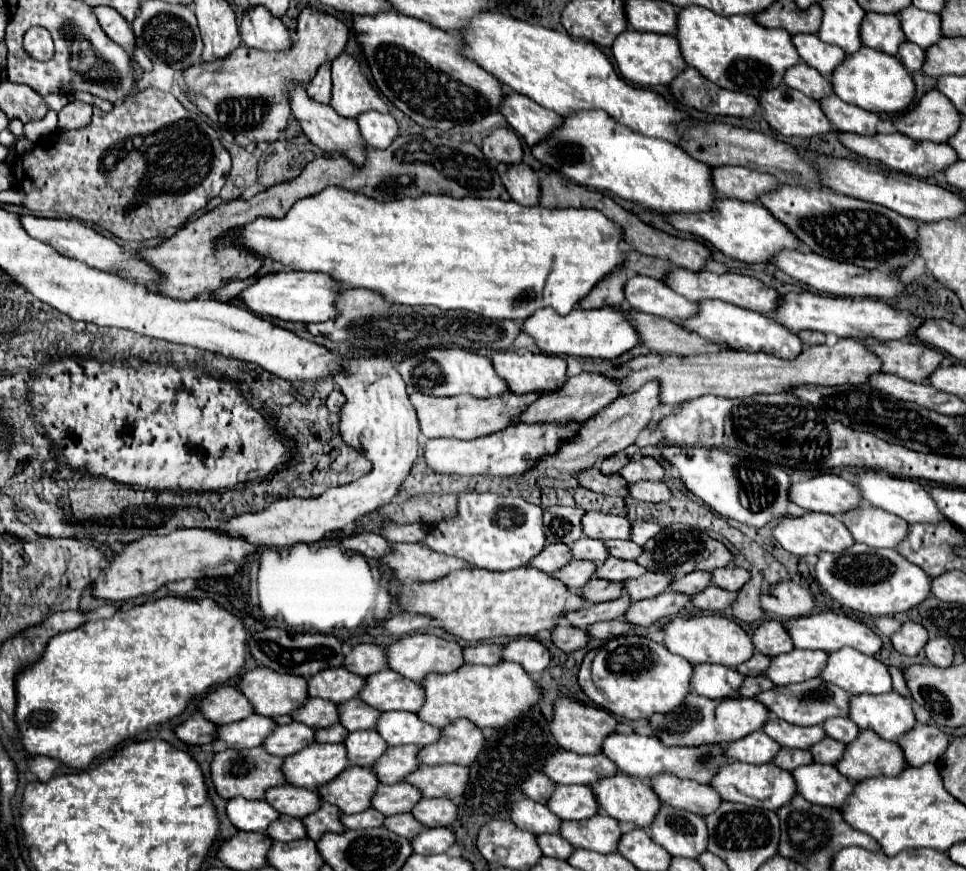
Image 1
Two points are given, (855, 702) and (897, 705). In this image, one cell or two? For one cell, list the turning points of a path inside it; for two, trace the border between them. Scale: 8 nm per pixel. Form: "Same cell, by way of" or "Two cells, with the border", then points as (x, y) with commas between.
Same cell, by way of (870, 708)

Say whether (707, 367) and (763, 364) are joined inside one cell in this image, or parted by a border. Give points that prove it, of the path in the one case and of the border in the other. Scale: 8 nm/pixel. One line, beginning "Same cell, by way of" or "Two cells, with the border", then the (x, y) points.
Same cell, by way of (734, 362)

